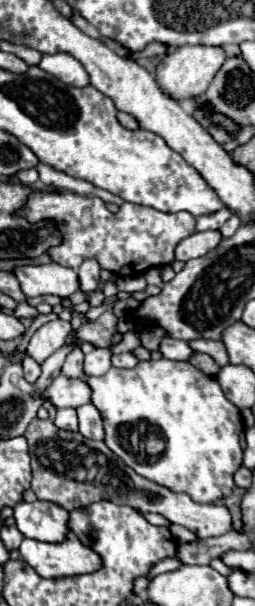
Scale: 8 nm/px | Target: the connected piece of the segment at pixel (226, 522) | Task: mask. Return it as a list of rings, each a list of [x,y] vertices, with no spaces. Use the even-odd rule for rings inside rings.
[[[34,419],[28,429],[26,429],[26,439],[30,445],[30,455],[32,455],[32,491],[36,493],[38,499],[44,501],[54,501],[66,509],[80,509],[86,505],[92,505],[94,501],[114,501],[116,505],[128,505],[140,513],[160,513],[166,517],[170,523],[182,525],[190,529],[198,539],[208,539],[208,537],[220,537],[232,529],[232,515],[224,505],[204,505],[192,501],[186,493],[174,493],[154,481],[148,481],[146,477],[140,477],[136,471],[132,471],[122,459],[118,459],[106,445],[104,441],[92,441],[82,437],[80,433],[70,433],[70,431],[54,431],[52,421],[40,421]],[[56,453],[62,455],[62,459],[56,459]]]

